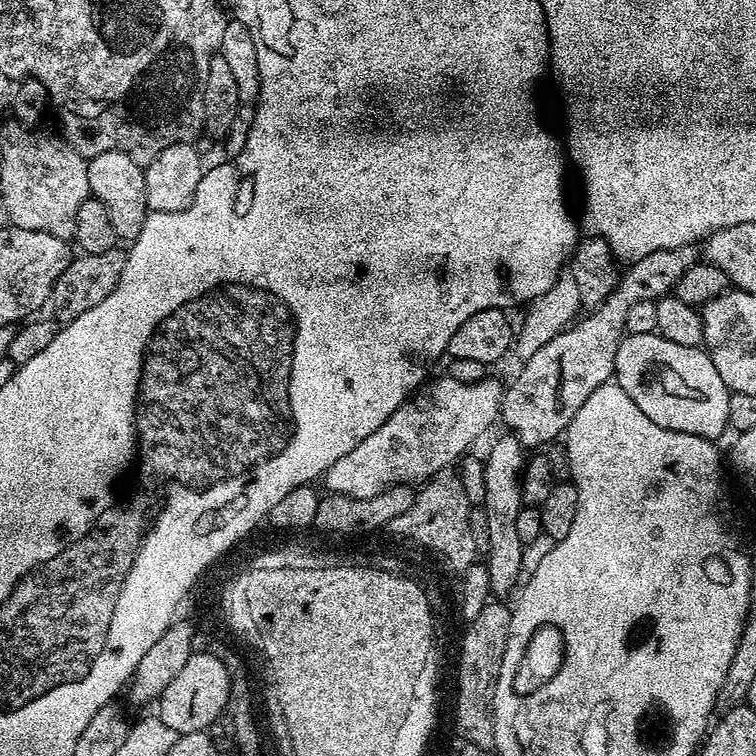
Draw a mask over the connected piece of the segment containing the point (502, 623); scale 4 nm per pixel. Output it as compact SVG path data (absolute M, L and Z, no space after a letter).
M490 602L465 627L460 649L464 660L460 663L463 669L461 676L460 725L464 733L471 737L471 744L479 748L491 749L496 743L496 730L492 720L494 708L494 689L500 679L500 668L504 665L504 651L508 641L508 631L512 621L512 608L504 602Z

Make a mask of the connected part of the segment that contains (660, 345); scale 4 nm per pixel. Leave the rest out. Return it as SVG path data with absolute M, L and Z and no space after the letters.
M655 331L636 332L625 335L618 346L618 358L614 373L615 383L632 399L634 406L650 418L650 422L658 422L666 430L698 434L707 440L715 441L716 436L724 432L724 427L729 427L731 414L731 395L726 382L722 382L722 374L714 366L711 356L700 348L687 348L678 346L678 342L670 342Z

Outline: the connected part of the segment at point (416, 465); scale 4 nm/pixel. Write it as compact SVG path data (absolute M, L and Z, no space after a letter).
M445 374L441 380L436 380L433 384L425 383L415 395L405 400L402 407L394 410L394 414L390 414L390 418L386 418L386 422L382 422L382 426L378 426L374 434L370 434L370 438L364 438L362 442L358 442L358 446L354 446L354 450L350 450L350 454L338 458L338 462L334 462L334 466L330 466L330 470L324 473L322 484L328 487L325 489L329 493L361 500L374 498L387 488L415 485L415 480L427 482L436 473L452 466L456 459L459 461L468 452L467 448L495 420L499 421L501 416L502 387L500 388L498 381L485 378L467 384L451 374Z

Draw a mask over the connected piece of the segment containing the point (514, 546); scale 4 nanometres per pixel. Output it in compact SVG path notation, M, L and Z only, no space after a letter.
M507 434L501 440L492 444L484 464L485 474L485 500L483 507L488 511L489 540L486 545L488 557L488 573L490 574L490 586L497 597L511 590L524 568L523 554L525 543L518 538L518 514L525 503L524 489L522 487L522 473L526 465L526 449L515 435Z

